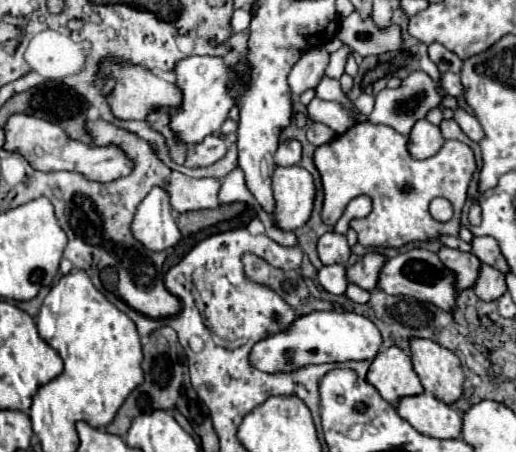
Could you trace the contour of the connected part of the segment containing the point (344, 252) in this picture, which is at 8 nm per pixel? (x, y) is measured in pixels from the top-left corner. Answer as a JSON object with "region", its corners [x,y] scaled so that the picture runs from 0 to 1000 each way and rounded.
{"region":[[[649,511],[630,515],[618,538],[614,538],[614,555],[618,555],[618,573],[626,577],[626,586],[641,586],[641,582],[672,582],[680,551],[672,542],[672,524]]]}

